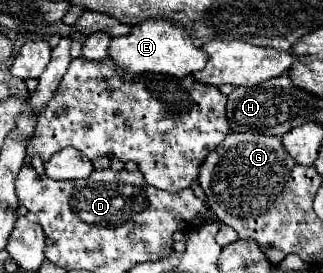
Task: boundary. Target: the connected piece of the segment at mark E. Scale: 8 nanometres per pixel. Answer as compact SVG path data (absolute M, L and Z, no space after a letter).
M150 19L142 25L134 25L128 35L116 37L110 43L108 57L120 65L120 69L126 69L130 73L164 73L172 77L186 77L206 65L206 53L192 45L192 37L180 29L174 27L170 21L162 19Z

